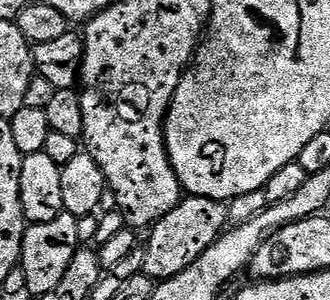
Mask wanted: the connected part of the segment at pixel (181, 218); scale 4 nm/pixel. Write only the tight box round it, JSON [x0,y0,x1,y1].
[143,198,229,281]

